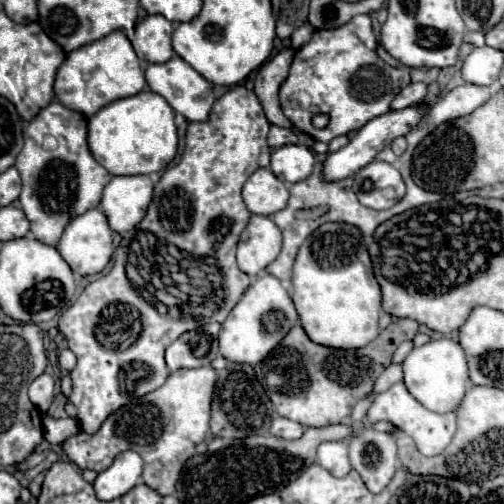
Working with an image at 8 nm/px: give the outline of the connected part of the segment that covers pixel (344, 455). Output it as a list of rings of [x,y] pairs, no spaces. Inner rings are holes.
[[[324,442],[318,448],[316,460],[320,466],[324,466],[336,478],[346,476],[352,470],[350,460],[348,460],[348,444],[346,442]]]

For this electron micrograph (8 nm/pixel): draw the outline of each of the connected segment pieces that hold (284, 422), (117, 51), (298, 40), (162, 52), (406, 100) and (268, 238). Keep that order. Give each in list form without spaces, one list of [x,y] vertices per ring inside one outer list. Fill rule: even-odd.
[[[276,416],[272,420],[272,426],[270,426],[270,434],[272,436],[278,436],[278,438],[284,438],[284,440],[296,440],[298,436],[302,436],[306,428],[298,422],[292,422],[288,418],[282,418],[282,416]]]
[[[116,30],[94,44],[86,44],[66,55],[64,64],[56,72],[54,94],[70,110],[82,112],[84,116],[94,116],[106,104],[134,96],[146,86],[144,70],[140,68],[140,59],[136,56],[130,40],[122,30]]]
[[[306,22],[306,24],[302,24],[302,28],[296,28],[294,30],[294,34],[290,36],[290,46],[296,50],[296,48],[300,48],[302,44],[306,44],[310,38],[312,38],[312,32],[314,32],[314,28],[312,28],[312,24],[310,22]]]
[[[146,16],[136,26],[138,46],[144,52],[148,62],[166,62],[174,56],[170,38],[172,38],[172,22],[164,16]]]
[[[412,82],[406,88],[402,88],[400,94],[392,100],[392,110],[402,110],[402,108],[408,108],[412,104],[418,104],[426,98],[426,94],[428,94],[428,84]]]
[[[252,214],[238,242],[238,266],[250,276],[258,276],[278,256],[282,232],[270,216]]]

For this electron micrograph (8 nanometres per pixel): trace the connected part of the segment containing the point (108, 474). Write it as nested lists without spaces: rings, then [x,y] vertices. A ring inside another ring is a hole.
[[[122,452],[116,456],[114,464],[100,472],[94,490],[100,500],[114,500],[124,496],[142,480],[142,458],[136,452]]]

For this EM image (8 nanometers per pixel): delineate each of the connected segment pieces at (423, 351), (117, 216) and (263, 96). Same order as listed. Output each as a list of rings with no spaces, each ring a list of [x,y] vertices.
[[[440,338],[432,340],[424,346],[414,348],[406,360],[402,362],[404,366],[404,384],[408,392],[428,410],[444,414],[444,412],[454,412],[458,404],[462,402],[462,396],[470,388],[470,378],[468,378],[468,364],[466,364],[466,354],[462,352],[462,346],[452,340],[452,338]]]
[[[114,176],[104,188],[100,208],[114,232],[134,228],[146,214],[152,200],[152,180],[148,176]]]
[[[284,48],[282,52],[278,52],[276,56],[272,56],[266,64],[262,64],[262,68],[258,70],[258,76],[256,76],[256,86],[254,86],[254,92],[256,96],[260,98],[262,102],[262,108],[264,108],[264,114],[268,118],[268,122],[276,124],[276,126],[284,126],[284,128],[292,128],[298,136],[300,136],[300,144],[302,146],[312,146],[312,138],[298,132],[290,120],[282,114],[282,108],[280,108],[280,102],[278,102],[278,90],[280,90],[280,84],[286,80],[288,76],[288,68],[292,64],[292,58],[294,58],[294,50],[292,48]]]

